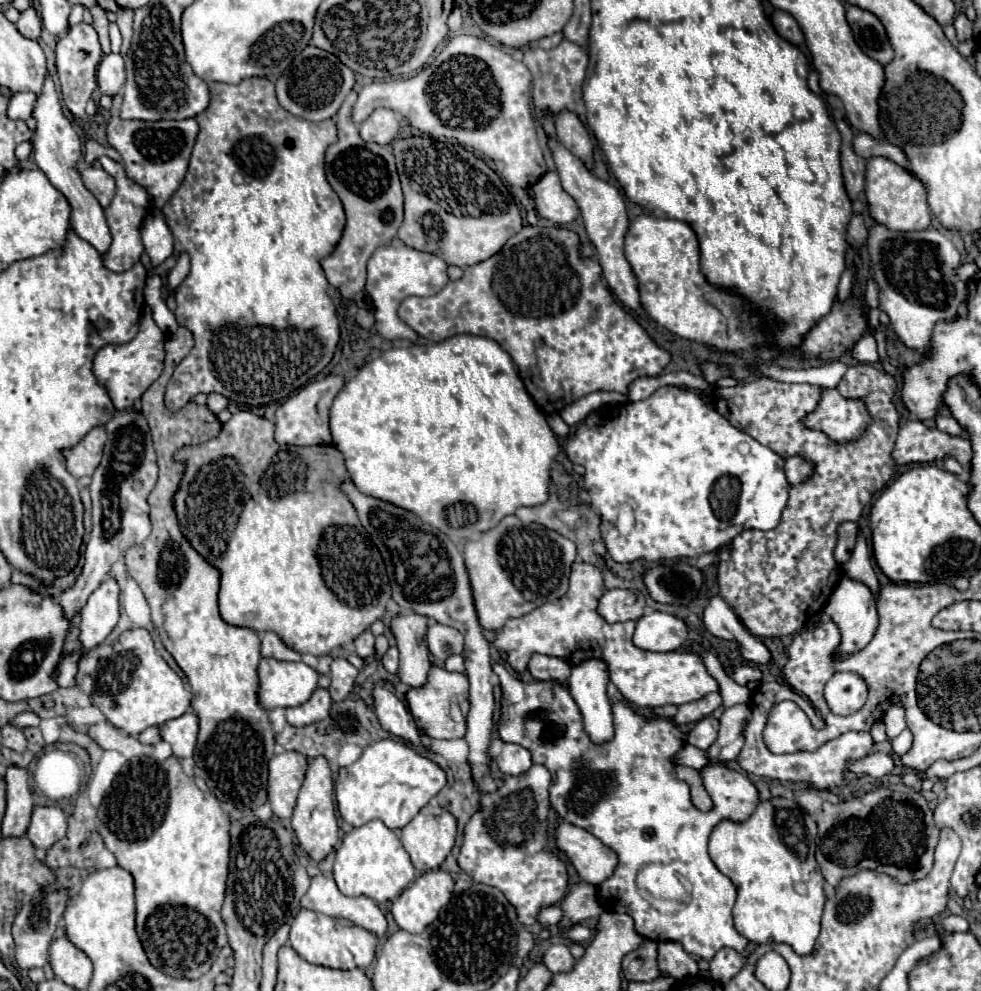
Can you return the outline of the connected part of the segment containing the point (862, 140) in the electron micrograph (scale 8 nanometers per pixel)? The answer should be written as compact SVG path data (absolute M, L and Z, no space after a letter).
M857 134L855 140L853 140L853 148L863 158L883 156L883 158L887 158L887 160L891 160L891 162L895 162L895 164L899 164L899 166L909 170L907 156L903 156L903 150L895 148L895 144L887 144L885 140L875 140L869 134Z

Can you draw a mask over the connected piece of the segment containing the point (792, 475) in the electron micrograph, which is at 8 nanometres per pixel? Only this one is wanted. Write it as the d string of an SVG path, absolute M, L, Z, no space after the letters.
M791 456L785 460L785 476L791 486L801 482L801 470L813 470L815 464L811 460L803 460L803 456Z

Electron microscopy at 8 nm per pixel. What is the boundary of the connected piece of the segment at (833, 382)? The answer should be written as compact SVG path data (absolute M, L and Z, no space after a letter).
M835 360L835 362L827 362L823 366L817 366L817 368L805 368L805 370L759 366L757 372L763 376L769 376L773 380L779 380L779 382L807 382L807 384L815 384L821 388L835 388L839 384L839 380L843 378L843 374L847 372L847 366Z

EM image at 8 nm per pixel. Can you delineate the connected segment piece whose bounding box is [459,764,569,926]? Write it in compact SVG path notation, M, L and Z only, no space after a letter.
M539 764L531 766L521 776L507 776L497 792L481 796L479 810L471 816L471 820L463 830L463 846L459 852L461 870L477 884L489 884L499 888L517 910L517 920L523 926L535 924L539 910L557 904L565 896L569 886L569 874L565 862L561 862L561 858L557 858L553 852L547 850L549 844L547 828L549 828L549 810L551 810L549 784L551 784L551 774L547 768Z

